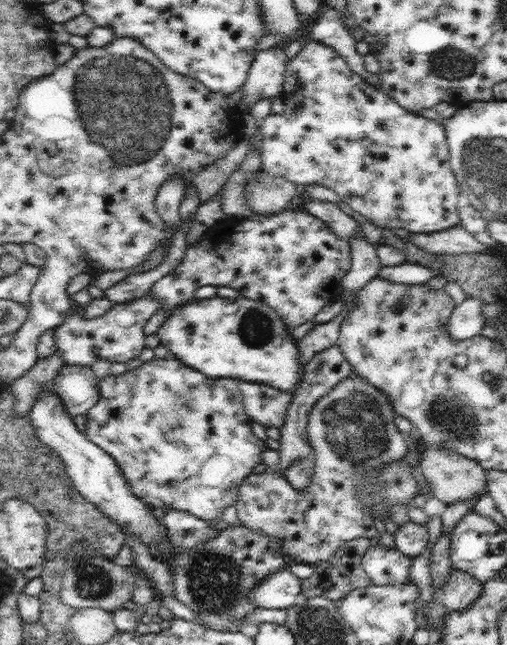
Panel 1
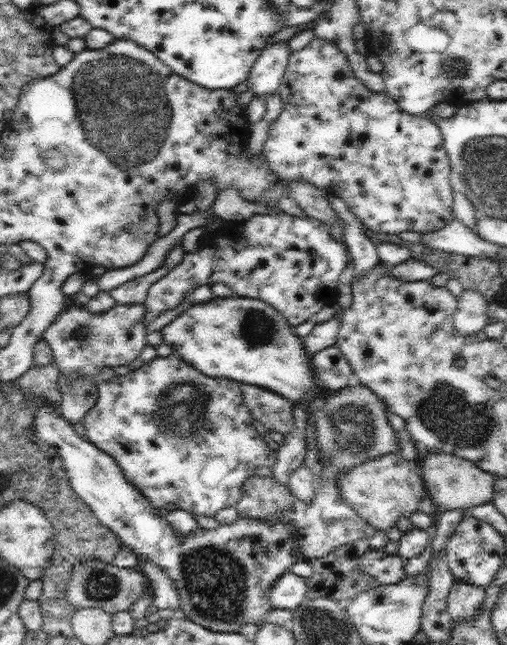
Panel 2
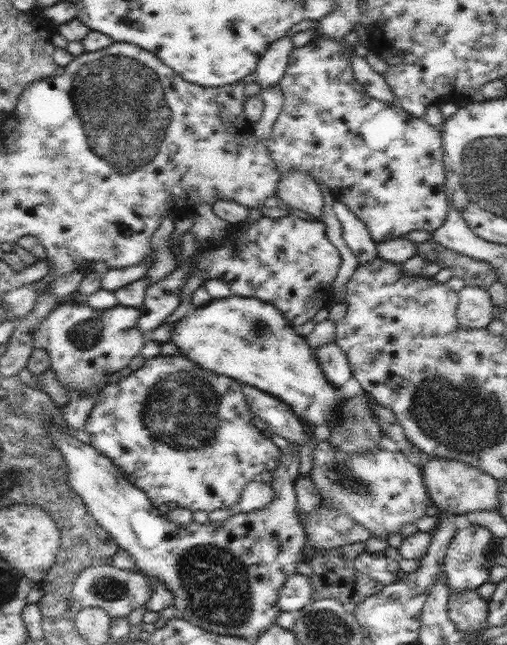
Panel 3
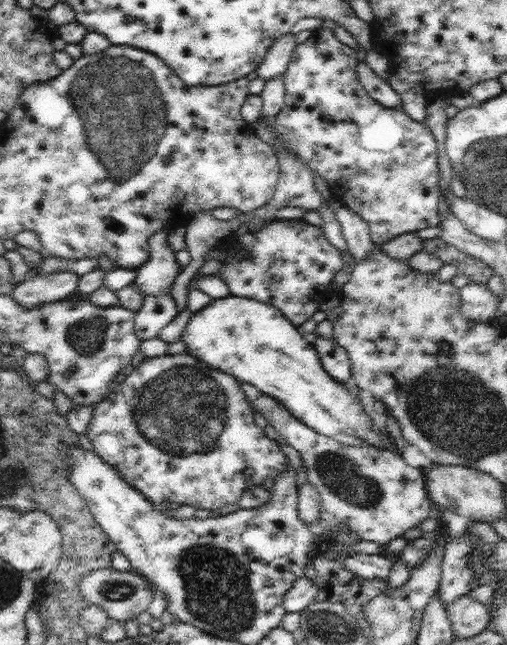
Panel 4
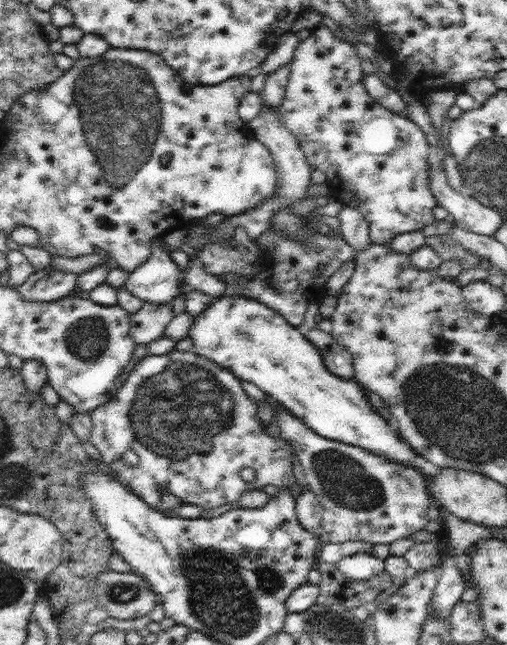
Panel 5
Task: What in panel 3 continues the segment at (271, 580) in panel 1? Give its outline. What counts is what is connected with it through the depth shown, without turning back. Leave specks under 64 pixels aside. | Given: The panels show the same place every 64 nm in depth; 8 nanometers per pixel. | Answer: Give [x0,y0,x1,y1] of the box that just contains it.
[277,574,313,612]

